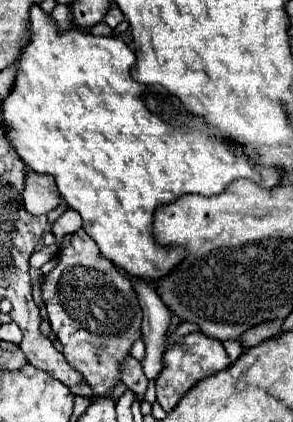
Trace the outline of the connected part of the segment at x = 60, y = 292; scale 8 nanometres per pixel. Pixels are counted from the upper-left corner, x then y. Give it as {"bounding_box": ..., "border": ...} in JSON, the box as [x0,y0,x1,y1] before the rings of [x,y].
{"bounding_box":[43,229,141,397],"border":[[[79,229],[71,235],[71,243],[61,249],[55,269],[45,275],[43,301],[67,363],[87,379],[95,397],[109,395],[119,383],[117,363],[141,337],[141,307],[129,277],[119,273],[111,261],[101,259],[95,241]]]}

